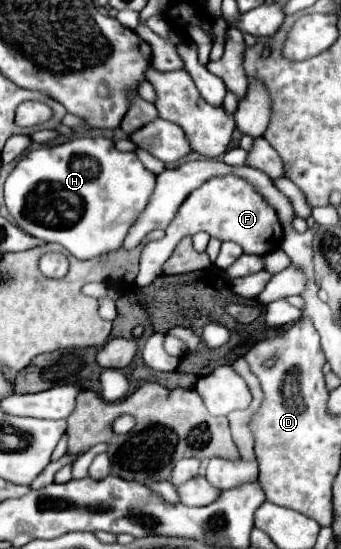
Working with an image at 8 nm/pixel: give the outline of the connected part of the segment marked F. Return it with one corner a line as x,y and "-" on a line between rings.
235,175
215,177
215,179
209,179
207,183
203,183
199,189
189,193
185,203
181,203
181,207
177,209
177,215
165,229
163,239
149,241
143,247
135,283
139,287
145,287
157,275
161,275
163,265
171,257
177,243
187,235
195,235
197,231
205,231
219,241
239,243
245,253
253,253
253,255
267,255
269,251
275,251
283,239
283,227
281,227
275,211
261,199
261,195
257,191
253,191
253,187
247,181
243,181

